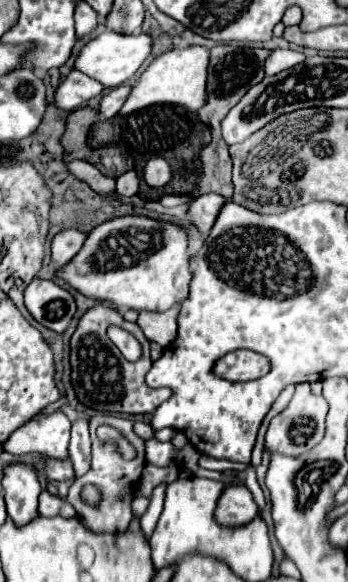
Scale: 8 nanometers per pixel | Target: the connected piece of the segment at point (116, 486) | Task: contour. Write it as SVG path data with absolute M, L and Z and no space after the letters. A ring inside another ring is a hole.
M99 413L99 415L93 415L91 421L89 421L89 429L91 429L91 439L93 439L93 461L91 461L91 469L85 473L82 477L76 478L73 481L73 485L69 487L69 493L67 493L67 501L75 507L77 515L87 523L87 527L91 531L109 531L109 533L121 533L125 531L125 527L129 525L129 521L133 519L133 511L131 511L131 503L135 499L135 491L137 491L137 485L139 485L139 479L141 479L141 473L143 473L143 467L145 467L145 439L141 439L139 435L135 435L133 431L133 421L129 419L123 419L123 417L117 417L117 415L109 415L109 413ZM101 423L109 423L117 429L121 429L121 433L131 441L131 445L137 449L137 457L135 461L125 461L117 449L115 443L111 441L101 441L97 435L95 435L95 429L101 425ZM85 483L95 483L97 487L101 487L103 491L103 501L99 507L89 507L85 503L81 503L79 499L79 493L81 493L81 487Z

